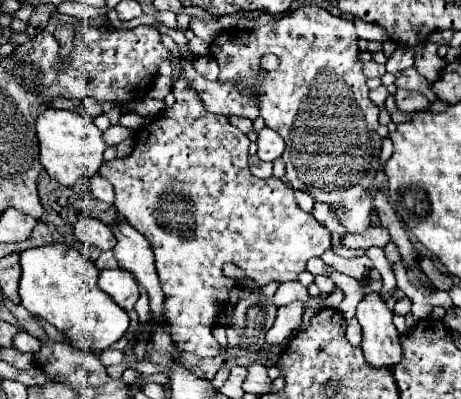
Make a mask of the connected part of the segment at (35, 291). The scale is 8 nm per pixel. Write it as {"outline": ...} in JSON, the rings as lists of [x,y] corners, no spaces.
{"outline":[[[50,244],[42,248],[30,248],[20,252],[20,264],[22,264],[22,278],[20,278],[20,298],[22,306],[28,308],[32,314],[48,320],[54,324],[60,332],[64,332],[70,340],[72,346],[90,352],[90,354],[100,354],[102,350],[110,348],[116,340],[124,336],[124,332],[130,326],[128,314],[102,290],[98,290],[98,268],[94,262],[84,258],[78,250],[68,248],[66,244]]]}

